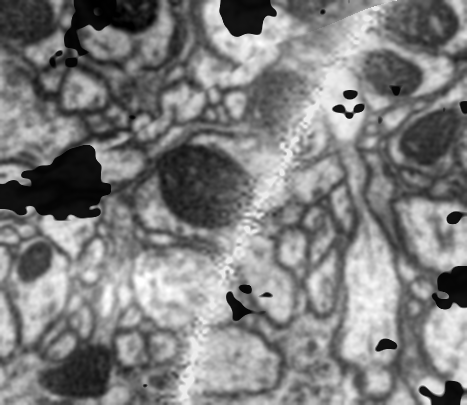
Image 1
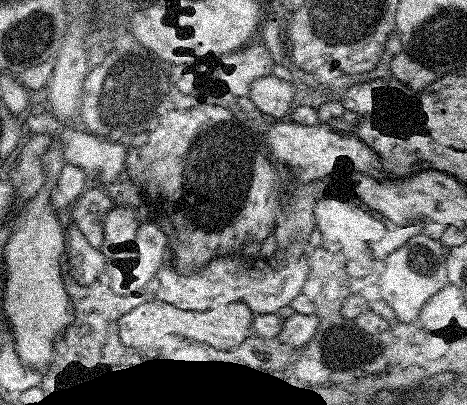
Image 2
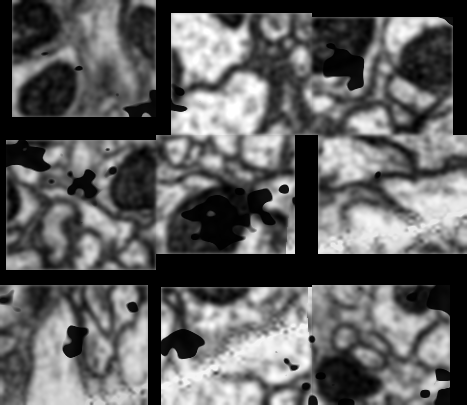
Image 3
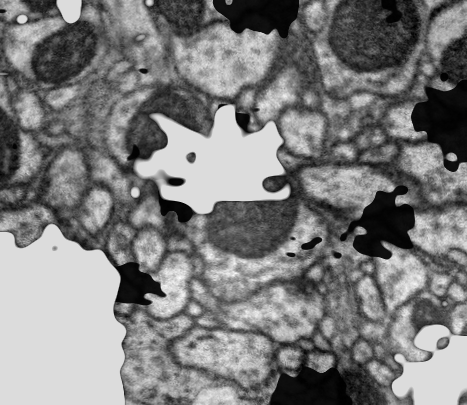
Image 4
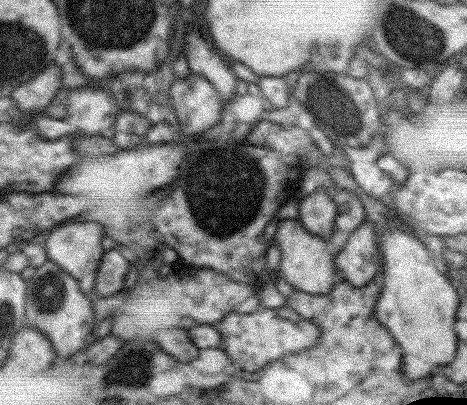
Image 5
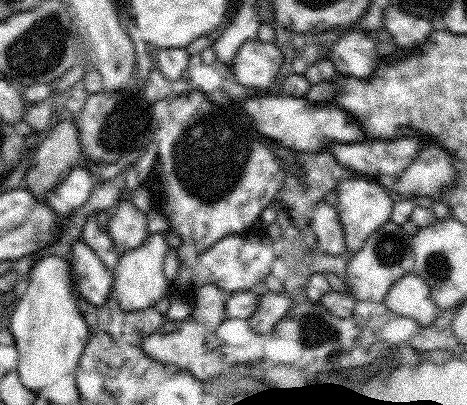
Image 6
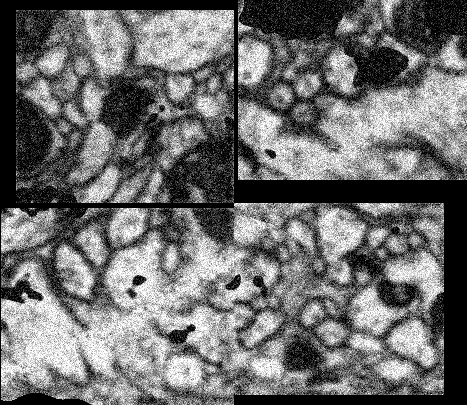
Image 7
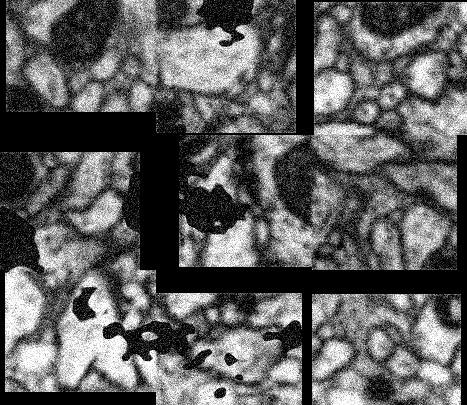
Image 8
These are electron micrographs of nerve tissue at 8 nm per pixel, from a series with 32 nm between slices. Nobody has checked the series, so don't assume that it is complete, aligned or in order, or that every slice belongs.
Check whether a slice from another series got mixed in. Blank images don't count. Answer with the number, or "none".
none

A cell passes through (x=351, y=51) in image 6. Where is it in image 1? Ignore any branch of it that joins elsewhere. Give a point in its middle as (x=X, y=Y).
(x=82, y=91)

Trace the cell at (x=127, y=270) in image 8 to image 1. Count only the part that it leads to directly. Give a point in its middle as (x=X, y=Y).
(x=321, y=287)

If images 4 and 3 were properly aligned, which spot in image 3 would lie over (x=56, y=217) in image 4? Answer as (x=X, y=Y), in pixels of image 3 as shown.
(x=46, y=258)

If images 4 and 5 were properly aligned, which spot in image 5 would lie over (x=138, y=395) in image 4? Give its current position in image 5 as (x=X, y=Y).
(x=364, y=374)

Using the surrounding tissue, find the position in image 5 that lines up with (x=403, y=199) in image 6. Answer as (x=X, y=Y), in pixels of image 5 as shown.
(x=32, y=241)

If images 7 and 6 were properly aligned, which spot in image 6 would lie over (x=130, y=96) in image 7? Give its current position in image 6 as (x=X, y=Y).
(x=134, y=113)

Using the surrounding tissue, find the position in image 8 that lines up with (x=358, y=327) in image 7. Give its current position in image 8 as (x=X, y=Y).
(x=426, y=356)

